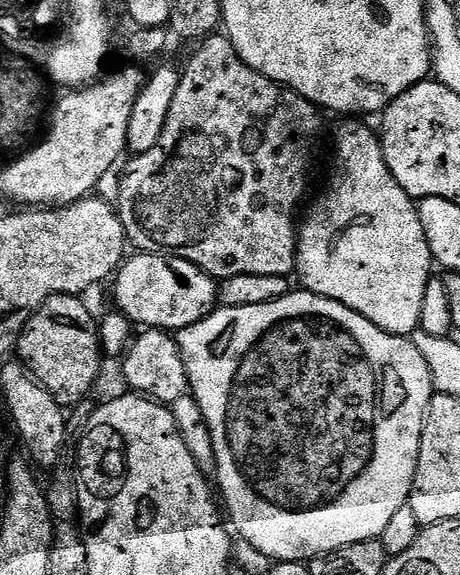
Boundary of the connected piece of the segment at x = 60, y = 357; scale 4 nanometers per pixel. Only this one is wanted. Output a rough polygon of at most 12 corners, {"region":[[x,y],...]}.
{"region":[[72,292],[28,313],[16,355],[54,394],[101,368],[99,324]]}

